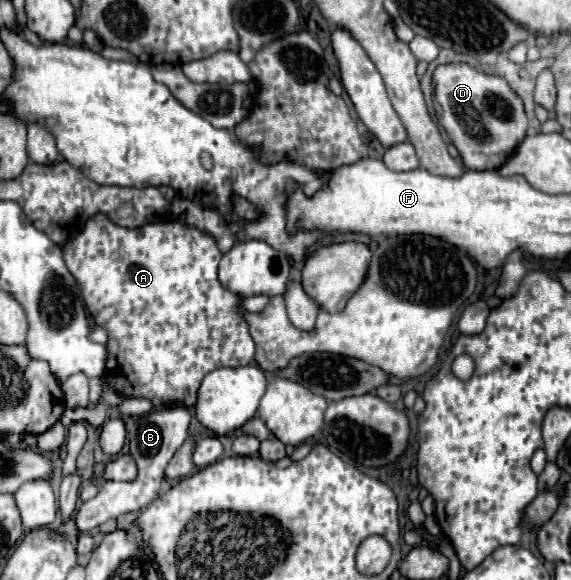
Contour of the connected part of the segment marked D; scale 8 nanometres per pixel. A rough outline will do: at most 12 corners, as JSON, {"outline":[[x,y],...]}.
{"outline":[[438,65],[434,111],[468,169],[500,167],[526,137],[498,75]]}

